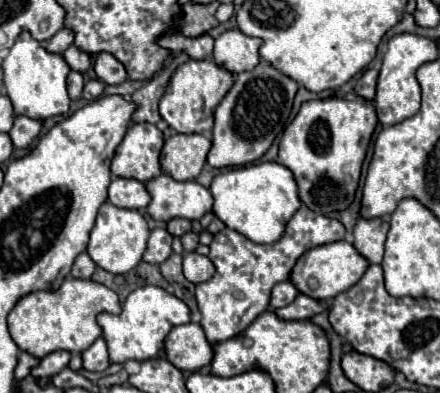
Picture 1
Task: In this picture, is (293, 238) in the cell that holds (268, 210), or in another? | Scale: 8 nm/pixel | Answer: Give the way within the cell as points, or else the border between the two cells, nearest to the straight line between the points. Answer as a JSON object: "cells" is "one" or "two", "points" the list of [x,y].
{"cells":"two","points":[[226,227],[236,230],[255,244],[272,244],[283,236],[287,222],[302,205]]}

